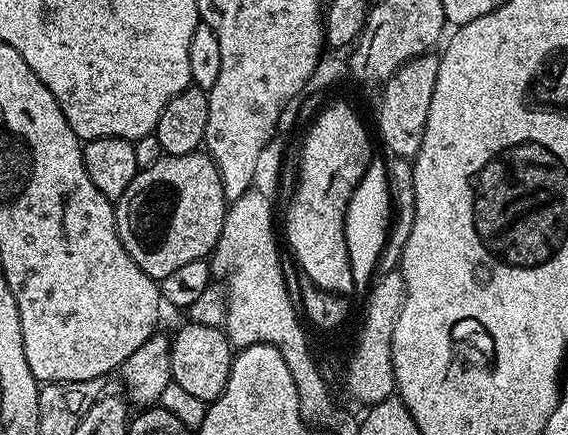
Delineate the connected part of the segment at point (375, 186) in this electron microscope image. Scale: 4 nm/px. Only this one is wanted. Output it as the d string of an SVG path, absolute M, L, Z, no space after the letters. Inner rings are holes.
M379 156L372 157L365 176L358 182L357 188L346 209L345 240L349 253L350 272L353 274L354 293L364 295L378 269L380 254L387 242L387 232L393 217L391 193L389 192L388 170L386 159Z

